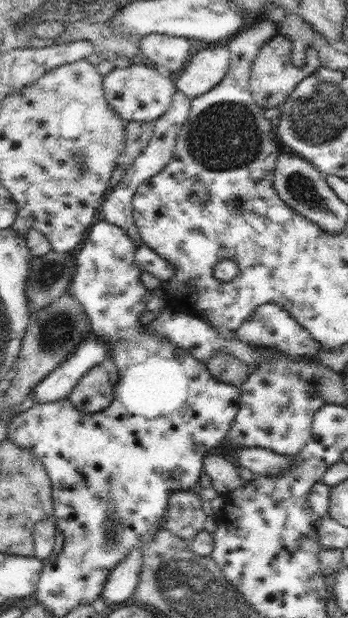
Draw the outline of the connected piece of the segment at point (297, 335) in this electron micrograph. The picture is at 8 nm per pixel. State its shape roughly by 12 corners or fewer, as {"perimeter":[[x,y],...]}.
{"perimeter":[[274,302],[234,332],[249,345],[312,358],[322,348]]}

